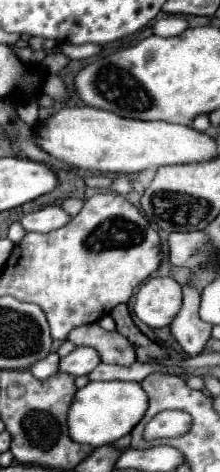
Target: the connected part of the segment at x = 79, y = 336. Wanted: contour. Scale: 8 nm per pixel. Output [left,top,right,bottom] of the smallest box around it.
[67,322,135,366]

